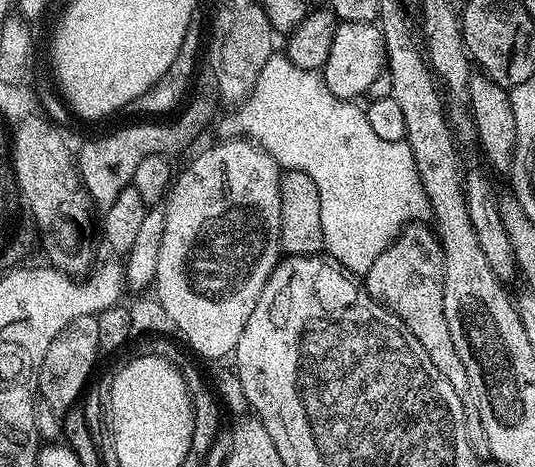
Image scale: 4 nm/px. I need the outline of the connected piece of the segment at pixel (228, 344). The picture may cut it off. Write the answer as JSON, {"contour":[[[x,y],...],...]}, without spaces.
{"contour":[[[221,140],[218,146],[203,151],[182,174],[180,171],[170,185],[163,203],[165,243],[159,248],[155,297],[167,310],[174,327],[179,332],[181,329],[194,355],[225,358],[236,351],[239,336],[243,336],[243,328],[247,328],[247,320],[251,320],[251,312],[255,312],[255,304],[282,257],[281,176],[271,155],[252,141]]]}

